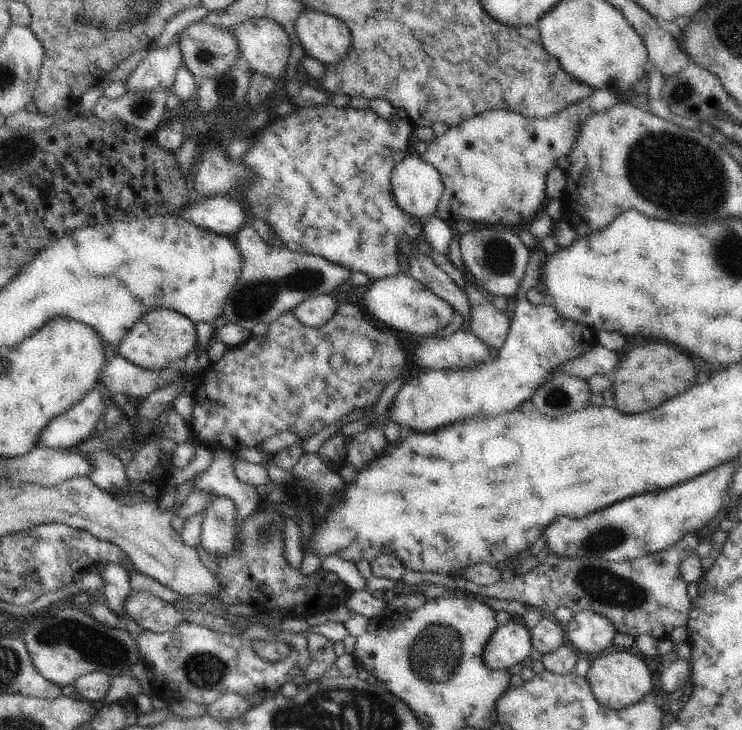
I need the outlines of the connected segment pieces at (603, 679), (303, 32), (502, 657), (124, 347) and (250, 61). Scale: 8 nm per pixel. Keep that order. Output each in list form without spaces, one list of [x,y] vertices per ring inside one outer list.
[[[614,649],[611,653],[600,654],[590,661],[591,667],[585,676],[588,679],[589,687],[592,689],[595,699],[606,709],[622,710],[623,708],[635,705],[639,700],[650,697],[654,688],[652,676],[646,663],[624,650]]]
[[[303,9],[292,32],[305,55],[322,65],[336,64],[350,52],[350,30],[336,16]]]
[[[511,618],[505,625],[499,626],[490,637],[483,652],[484,662],[492,669],[509,669],[516,664],[522,664],[528,656],[531,656],[533,644],[531,643],[531,631],[519,618]]]
[[[155,309],[138,320],[116,348],[116,353],[139,368],[160,371],[180,360],[191,360],[198,342],[196,326],[190,318],[174,310]]]
[[[267,17],[252,18],[242,22],[233,34],[238,42],[241,61],[253,72],[264,74],[272,80],[280,80],[286,72],[286,64],[292,52],[290,33],[284,30],[278,22]]]

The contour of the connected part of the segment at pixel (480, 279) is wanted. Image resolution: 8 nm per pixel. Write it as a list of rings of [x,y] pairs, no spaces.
[[[500,224],[494,226],[476,226],[460,237],[460,251],[464,262],[464,271],[485,294],[504,296],[506,299],[521,293],[522,280],[530,262],[530,250],[522,241],[519,230],[506,228]]]

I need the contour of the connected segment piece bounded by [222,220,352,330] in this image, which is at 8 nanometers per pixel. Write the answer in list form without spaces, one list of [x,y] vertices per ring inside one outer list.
[[[250,220],[232,239],[242,256],[242,273],[228,296],[222,316],[244,329],[252,330],[261,323],[271,324],[282,314],[294,311],[300,302],[308,298],[332,294],[352,276],[348,268],[329,262],[322,256],[270,246],[260,238]]]

